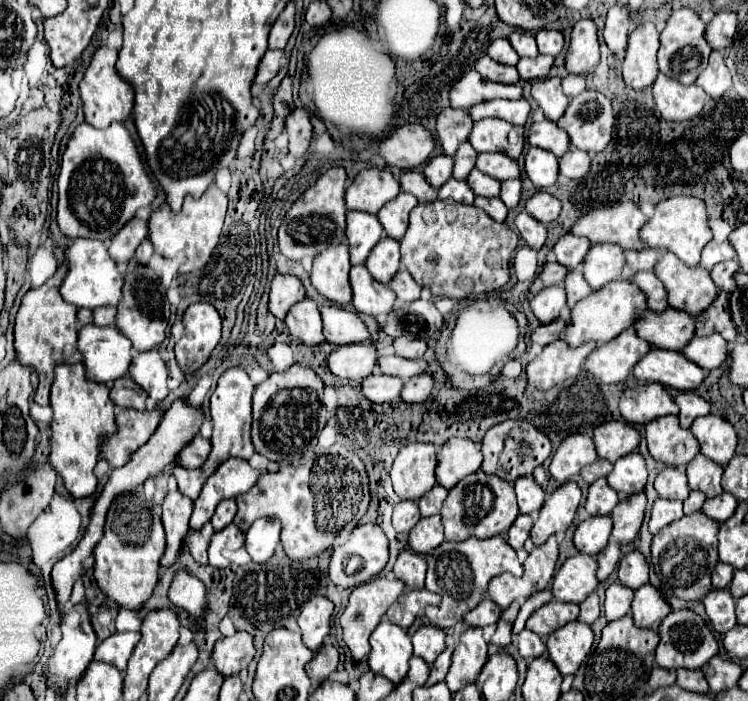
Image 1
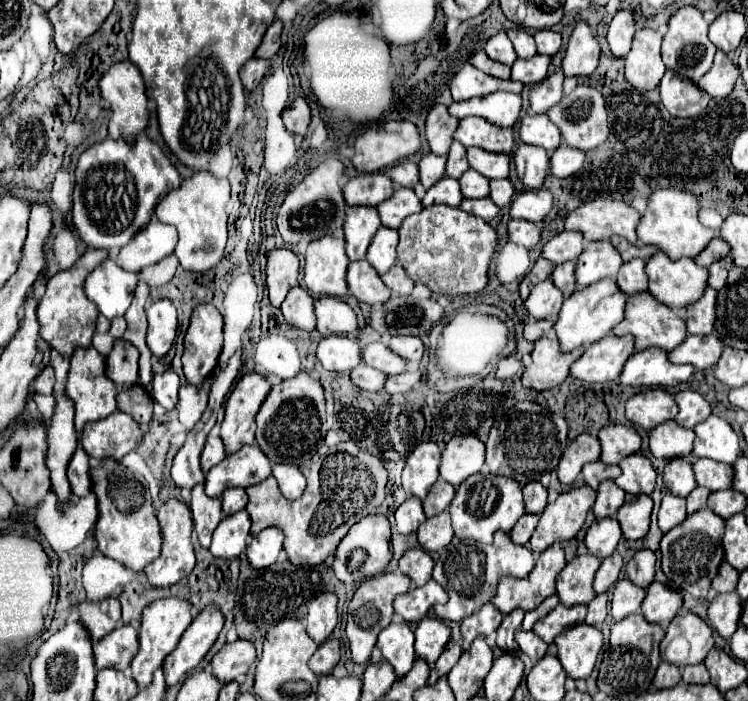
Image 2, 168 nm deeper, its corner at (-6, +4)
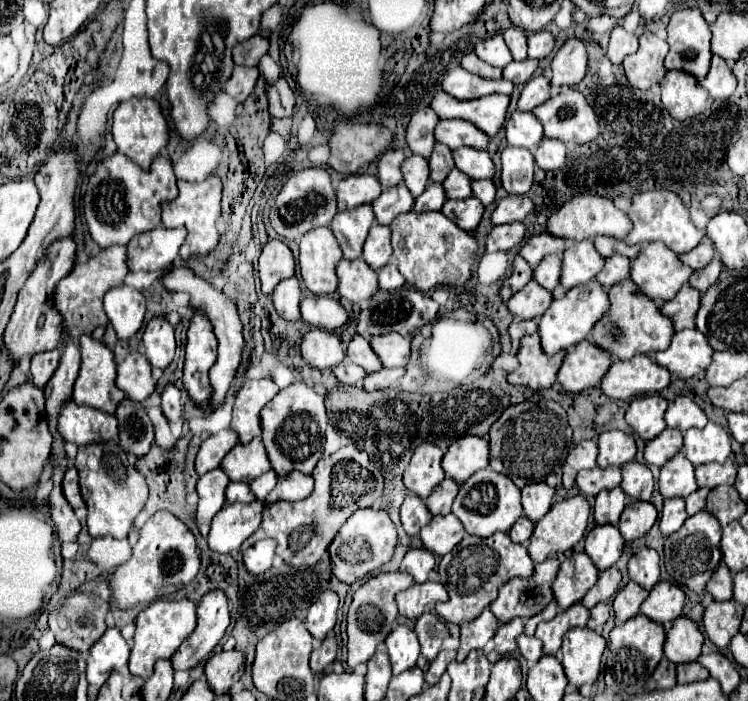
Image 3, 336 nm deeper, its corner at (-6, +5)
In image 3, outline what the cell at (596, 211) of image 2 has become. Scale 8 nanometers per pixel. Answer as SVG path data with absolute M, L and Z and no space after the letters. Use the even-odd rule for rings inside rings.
M576 194L548 218L548 232L564 240L586 240L586 238L592 240L596 236L614 236L624 240L630 230L632 230L632 222L622 210L614 206L612 200L590 194Z

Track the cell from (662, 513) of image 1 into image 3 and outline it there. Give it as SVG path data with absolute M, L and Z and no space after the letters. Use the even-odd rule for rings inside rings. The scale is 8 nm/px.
M666 498L662 516L660 516L662 534L670 536L672 532L676 532L684 524L686 518L688 518L688 514L684 510L684 498Z

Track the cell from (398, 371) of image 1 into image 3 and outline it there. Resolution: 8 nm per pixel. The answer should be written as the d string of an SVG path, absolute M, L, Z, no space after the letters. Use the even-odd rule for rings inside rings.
M356 334L352 338L352 342L348 344L348 350L346 352L348 352L348 358L354 364L362 366L366 372L378 372L378 370L382 370L382 362L374 354L374 350L372 350L372 346L370 346L370 342L366 338L362 338L362 336Z

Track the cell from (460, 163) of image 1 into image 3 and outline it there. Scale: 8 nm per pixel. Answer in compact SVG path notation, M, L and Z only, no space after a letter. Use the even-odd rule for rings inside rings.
M436 144L432 156L428 158L430 162L430 180L432 182L444 182L444 178L450 174L450 170L454 168L454 158L452 158L452 150L448 146Z

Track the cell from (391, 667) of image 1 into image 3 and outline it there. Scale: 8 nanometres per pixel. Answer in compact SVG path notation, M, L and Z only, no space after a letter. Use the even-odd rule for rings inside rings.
M396 626L386 638L386 648L390 654L394 676L416 666L416 660L420 656L420 644L416 632L408 626Z

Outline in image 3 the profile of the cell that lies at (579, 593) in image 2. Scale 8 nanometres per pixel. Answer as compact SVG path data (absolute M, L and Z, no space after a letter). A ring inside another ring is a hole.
M572 554L570 558L566 558L560 564L560 572L552 584L558 606L564 610L580 602L596 580L598 570L588 554Z

